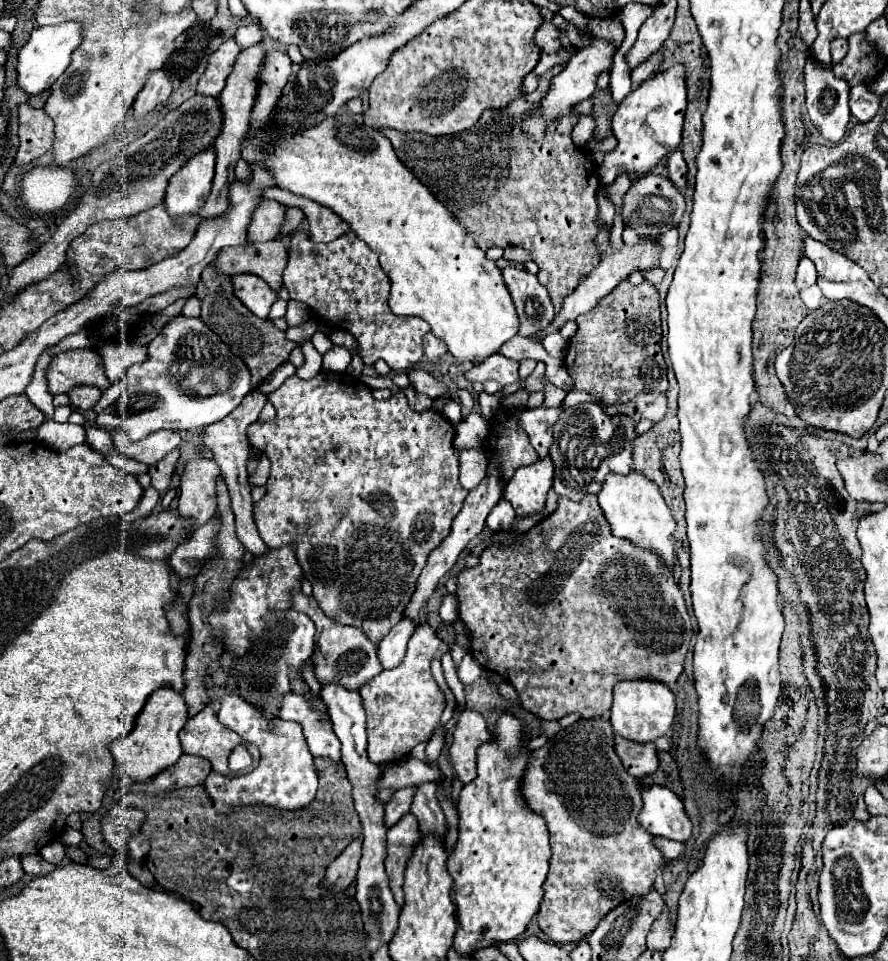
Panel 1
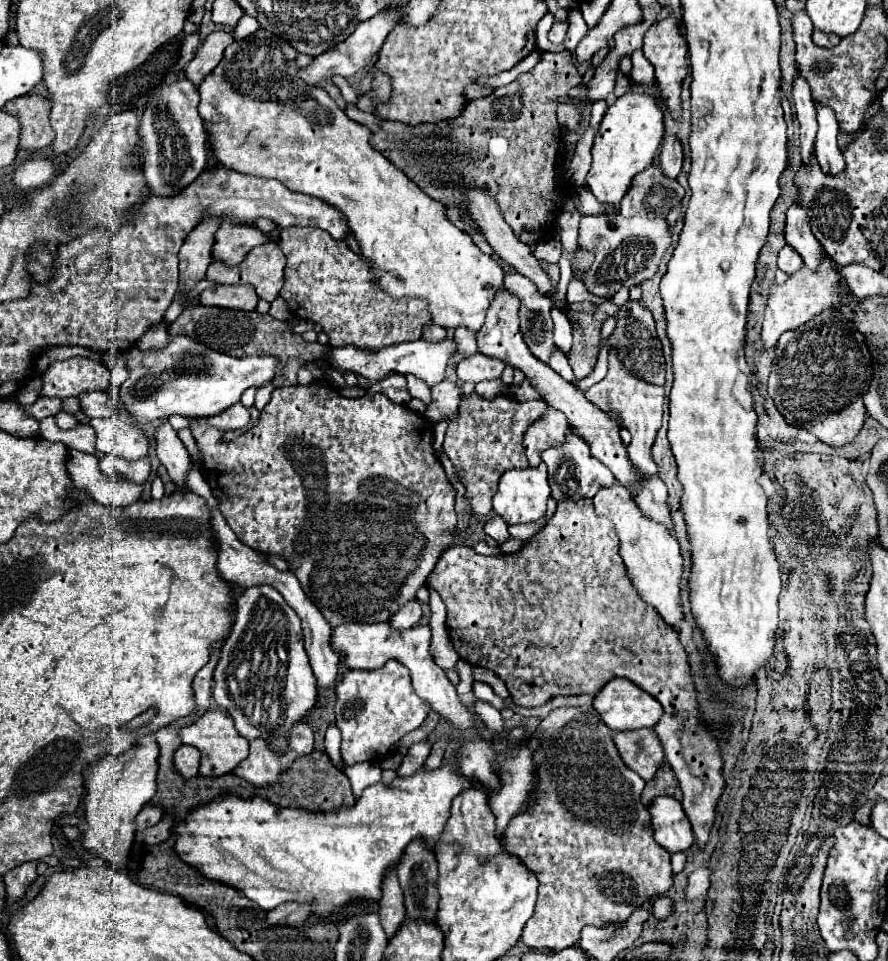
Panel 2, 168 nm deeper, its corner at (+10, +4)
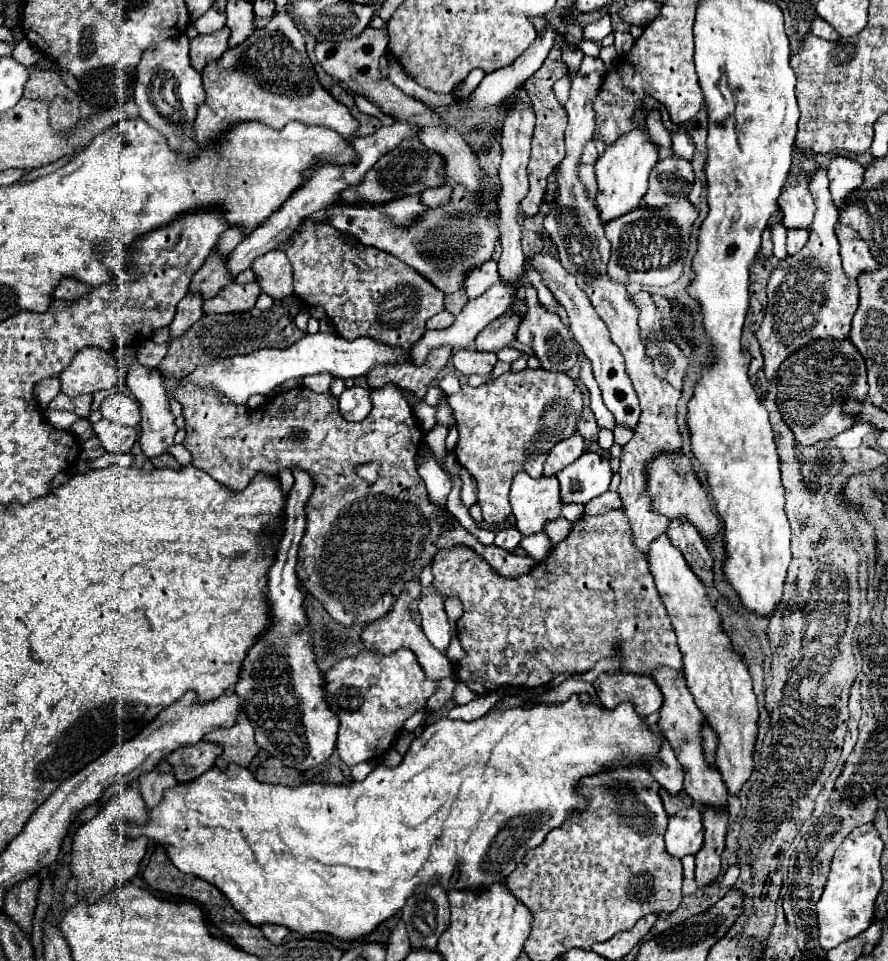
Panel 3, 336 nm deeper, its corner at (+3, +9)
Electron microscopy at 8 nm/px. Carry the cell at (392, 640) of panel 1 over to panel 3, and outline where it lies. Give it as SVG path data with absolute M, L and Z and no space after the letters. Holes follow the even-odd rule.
M429 593L419 599L419 613L423 617L423 631L427 633L427 639L443 653L447 655L447 647L451 641L451 627L447 623L447 615L443 609L445 597L439 593Z

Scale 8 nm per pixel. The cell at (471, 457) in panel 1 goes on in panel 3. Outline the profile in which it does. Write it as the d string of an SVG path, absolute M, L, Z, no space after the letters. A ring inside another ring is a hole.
M447 375L447 377L441 379L439 387L443 389L445 395L453 395L453 393L457 393L457 389L459 389L459 379L457 379L455 375Z

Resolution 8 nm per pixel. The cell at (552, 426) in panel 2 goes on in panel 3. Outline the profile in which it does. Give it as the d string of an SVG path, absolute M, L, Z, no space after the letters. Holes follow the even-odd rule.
M575 433L573 437L567 437L565 441L559 441L549 451L543 475L555 475L559 469L563 469L571 461L575 461L583 451L585 451L585 441L583 441L581 433Z

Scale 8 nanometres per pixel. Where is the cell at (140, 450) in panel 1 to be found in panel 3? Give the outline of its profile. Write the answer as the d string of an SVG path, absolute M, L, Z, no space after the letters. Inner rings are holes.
M101 419L99 423L95 423L93 431L97 433L101 445L107 451L115 451L115 453L131 451L133 443L137 441L137 431L133 427L123 427L109 419Z

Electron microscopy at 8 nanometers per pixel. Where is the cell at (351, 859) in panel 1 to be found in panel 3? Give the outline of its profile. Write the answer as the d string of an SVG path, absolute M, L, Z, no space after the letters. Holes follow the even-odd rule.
M265 923L265 925L261 925L261 929L263 929L263 935L265 935L269 941L277 943L277 945L289 935L289 929L287 929L287 927L273 925L273 923Z

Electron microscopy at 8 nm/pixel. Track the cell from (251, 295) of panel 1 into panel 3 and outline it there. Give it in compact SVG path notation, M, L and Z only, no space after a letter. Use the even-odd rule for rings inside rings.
M229 283L217 297L211 297L205 301L203 311L205 313L241 313L249 311L255 307L257 297L261 295L261 287L257 283L247 283L247 285L237 285Z

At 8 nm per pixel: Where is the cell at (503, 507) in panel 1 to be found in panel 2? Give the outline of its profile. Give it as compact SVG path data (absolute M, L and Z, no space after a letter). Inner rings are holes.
M492 516L492 518L484 524L484 532L486 532L488 536L492 536L498 544L502 544L502 542L506 542L506 540L510 538L506 522L504 522L502 518L498 518L498 516Z

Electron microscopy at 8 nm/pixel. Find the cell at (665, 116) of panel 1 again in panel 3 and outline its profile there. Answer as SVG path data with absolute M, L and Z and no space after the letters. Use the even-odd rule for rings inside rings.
M639 109L637 113L633 113L633 129L625 133L625 137L619 137L613 145L605 145L603 155L595 163L595 175L597 175L597 187L599 187L597 209L603 223L639 207L639 199L647 191L649 171L653 169L657 159L659 159L657 147L649 141L647 111Z

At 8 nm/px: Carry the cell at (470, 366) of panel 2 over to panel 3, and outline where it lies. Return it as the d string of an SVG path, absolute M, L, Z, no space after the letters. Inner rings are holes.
M461 349L461 351L453 353L451 361L453 361L455 369L467 377L469 375L489 375L497 363L497 355L481 353L481 351L473 351L473 349Z

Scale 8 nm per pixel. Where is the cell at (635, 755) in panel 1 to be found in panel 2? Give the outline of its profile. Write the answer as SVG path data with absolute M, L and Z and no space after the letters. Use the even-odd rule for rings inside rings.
M642 728L634 732L614 732L616 748L628 768L642 776L642 780L652 780L656 770L664 762L664 748L660 738L652 728Z

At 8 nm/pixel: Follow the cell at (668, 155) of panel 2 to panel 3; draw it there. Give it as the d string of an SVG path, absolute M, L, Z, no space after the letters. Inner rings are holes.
M679 127L677 131L671 131L671 149L673 149L673 155L677 157L685 157L687 161L693 157L693 151L695 151L695 143L693 139L689 137L689 133Z

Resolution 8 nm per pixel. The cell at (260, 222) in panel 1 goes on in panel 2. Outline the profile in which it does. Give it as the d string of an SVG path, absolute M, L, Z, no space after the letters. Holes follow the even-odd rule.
M222 222L214 238L216 242L212 246L212 260L226 266L238 266L254 246L266 242L266 236L250 224L234 226L232 222Z

